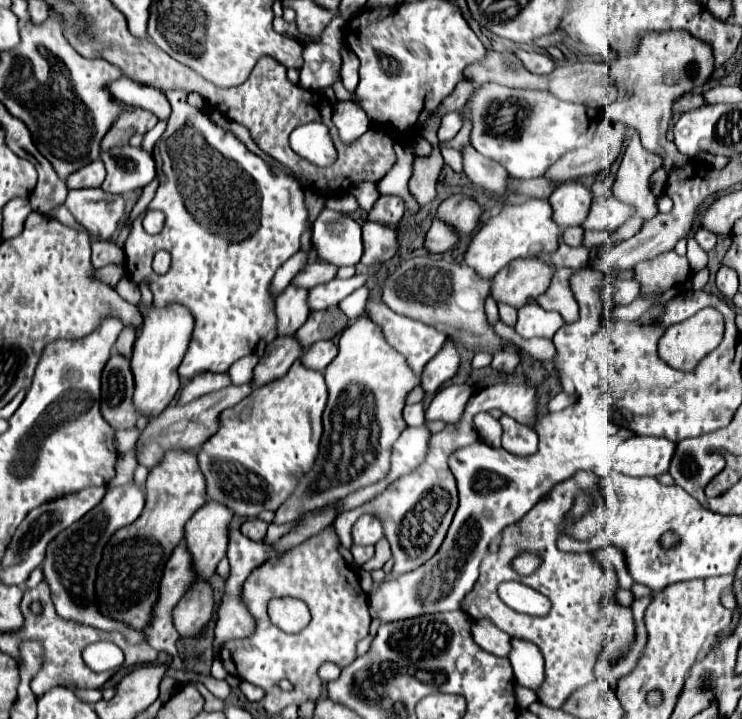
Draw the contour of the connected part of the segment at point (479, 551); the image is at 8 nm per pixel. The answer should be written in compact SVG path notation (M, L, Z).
M577 403L563 409L563 411L543 415L535 430L539 437L539 451L529 459L521 459L517 455L511 455L505 449L495 449L483 441L475 441L473 445L467 445L451 455L449 467L451 467L451 473L455 475L457 487L459 487L459 509L455 513L451 529L445 537L445 543L441 545L441 551L437 551L437 555L433 555L433 559L429 559L417 571L389 579L389 581L381 583L375 593L369 593L367 607L369 607L369 615L373 619L379 619L381 623L391 623L391 621L413 619L413 617L419 617L425 613L441 613L441 611L459 609L461 599L473 589L473 585L479 577L479 563L485 557L487 539L495 539L507 525L513 525L519 519L523 519L523 515L531 507L535 507L537 501L545 493L549 493L553 485L573 477L579 469L593 473L593 455L589 451L595 447L589 447L585 443L581 407Z

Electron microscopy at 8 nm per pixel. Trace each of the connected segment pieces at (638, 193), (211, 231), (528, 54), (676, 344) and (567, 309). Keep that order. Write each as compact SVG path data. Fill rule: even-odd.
M629 129L627 135L627 147L623 153L621 167L615 177L613 185L613 195L621 203L633 205L633 217L641 219L653 219L659 209L657 209L657 199L649 189L649 175L662 167L663 157L650 153L641 145L637 131Z
M169 91L167 93L167 99L173 107L173 113L169 117L169 123L167 123L167 129L165 133L159 137L159 141L155 143L155 159L157 159L157 177L159 177L159 187L157 187L157 193L153 197L153 201L149 203L147 209L159 209L165 213L165 225L163 225L163 231L157 233L157 235L147 235L141 227L141 217L135 219L133 223L133 231L127 239L127 253L125 253L125 269L127 269L127 275L133 283L147 283L151 293L153 293L153 305L155 307L167 307L167 305L173 305L173 303L179 303L183 307L189 309L189 313L193 315L193 333L191 333L191 341L189 341L189 349L179 365L179 375L181 377L187 377L191 379L197 371L215 371L215 373L223 373L231 367L231 363L235 363L237 359L241 359L243 355L249 355L255 345L259 341L267 341L271 343L275 339L275 313L273 313L273 305L271 305L271 297L269 297L269 283L275 275L275 271L281 267L281 263L285 263L291 255L295 255L301 247L301 233L305 231L307 227L307 209L305 209L305 203L303 203L303 189L301 185L297 183L295 177L291 177L287 171L279 169L279 167L273 167L269 163L265 163L261 157L257 157L255 153L251 153L233 133L229 131L221 131L221 127L213 127L213 123L209 123L209 117L205 113L201 113L199 109L187 105L187 95L185 93L179 93L179 91ZM159 249L165 249L171 253L173 257L173 263L171 263L171 269L165 273L165 275L157 275L153 273L151 269L151 261L153 261L153 255L159 251Z
M515 49L513 51L515 57L523 63L523 67L531 73L537 73L537 75L549 75L553 69L555 69L555 61L543 53L537 53L537 51L525 51L525 49Z
M699 311L691 317L691 321L681 321L677 325L671 325L667 331L663 331L657 345L659 357L665 363L669 363L673 369L691 371L709 351L713 351L713 347L717 347L721 335L723 335L723 315L719 311Z
M557 269L549 289L541 295L537 303L545 309L545 311L557 311L563 315L565 323L573 323L579 319L579 305L567 285L567 277L569 273L573 273L571 269Z

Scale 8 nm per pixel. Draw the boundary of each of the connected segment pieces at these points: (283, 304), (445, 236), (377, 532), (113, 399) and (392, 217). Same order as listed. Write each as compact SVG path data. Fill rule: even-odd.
M289 285L277 299L275 299L275 313L277 313L277 337L281 335L295 335L295 331L305 323L309 315L309 307L305 307L307 291L301 291Z
M435 219L433 225L431 225L431 229L429 229L427 235L425 235L423 247L425 247L429 253L445 253L445 251L449 251L455 243L457 243L457 233L451 231L449 225L445 225L445 223L441 223L439 219Z
M369 515L361 517L351 531L353 545L375 545L379 539L383 539L383 527L379 519L373 519Z
M113 355L101 377L101 415L113 429L135 427L137 415L133 411L133 375L129 359Z
M379 197L367 215L367 221L381 225L399 225L405 215L405 201L401 197Z

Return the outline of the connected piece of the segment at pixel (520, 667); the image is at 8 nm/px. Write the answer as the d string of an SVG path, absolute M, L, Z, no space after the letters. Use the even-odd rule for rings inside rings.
M511 639L509 661L515 671L515 679L519 685L529 689L537 689L543 681L543 667L541 667L541 651L535 643L525 639Z

